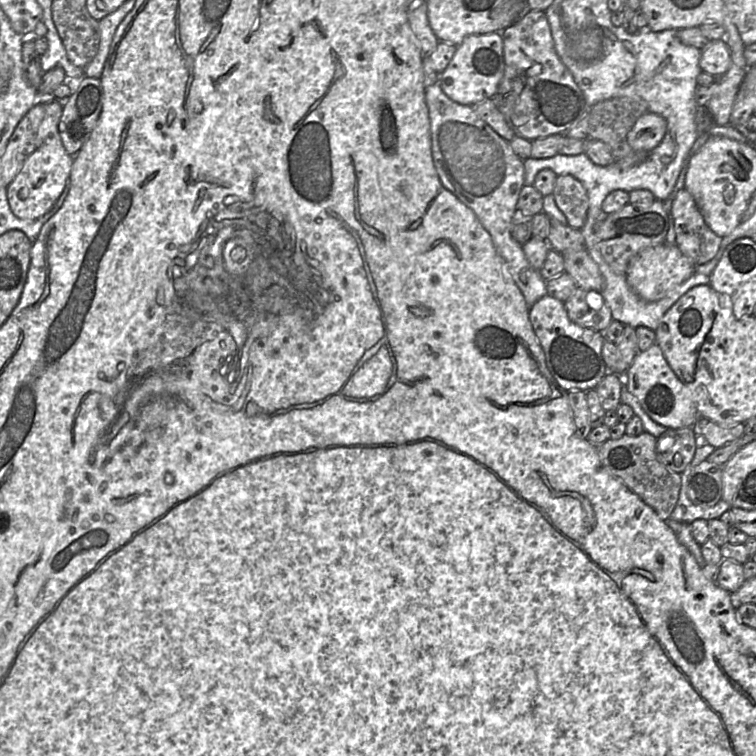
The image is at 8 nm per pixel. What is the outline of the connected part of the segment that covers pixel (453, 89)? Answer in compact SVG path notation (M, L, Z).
M502 32L467 36L456 47L456 52L446 69L439 74L439 85L448 98L473 106L496 94L505 71Z

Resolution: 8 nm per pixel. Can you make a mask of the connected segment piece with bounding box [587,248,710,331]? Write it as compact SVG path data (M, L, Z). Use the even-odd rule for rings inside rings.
M587 249L588 253L597 264L599 271L604 279L603 289L601 291L603 298L611 310L612 318L621 322L625 326L631 326L637 328L639 326L645 326L652 330L656 330L664 314L670 309L670 307L686 292L698 285L709 285L710 276L694 273L686 281L674 288L667 296L664 298L648 302L640 298L627 283L626 275L621 275L615 272L603 259L600 251L595 251L592 249Z

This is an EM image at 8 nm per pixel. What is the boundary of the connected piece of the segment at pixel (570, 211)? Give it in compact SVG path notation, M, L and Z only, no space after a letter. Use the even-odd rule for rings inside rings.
M558 175L552 193L557 207L566 217L567 225L581 229L589 208L587 190L583 184L572 175Z

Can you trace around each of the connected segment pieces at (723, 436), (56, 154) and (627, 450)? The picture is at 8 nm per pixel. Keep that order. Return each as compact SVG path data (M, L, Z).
M699 417L691 428L697 436L697 447L708 443L715 448L720 448L739 439L745 433L744 423L734 426L721 426L704 417Z
M59 100L47 104L38 129L36 149L6 189L10 209L21 220L36 220L46 214L62 194L64 186L70 184L74 157L66 152L59 135L62 112L63 105Z
M644 431L638 436L624 434L619 439L608 439L596 447L603 466L665 521L670 519L677 504L681 488L681 473L667 468L658 461L656 440L655 436Z

